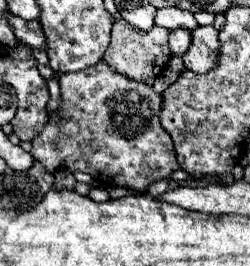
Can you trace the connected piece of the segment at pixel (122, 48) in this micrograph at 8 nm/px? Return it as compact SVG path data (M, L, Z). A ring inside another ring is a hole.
M120 18L114 22L112 40L110 40L108 52L104 54L104 62L112 70L116 70L118 74L124 74L130 80L146 82L148 78L158 76L166 68L166 64L172 56L170 46L168 46L168 34L170 34L170 30L162 28L162 26L154 26L150 32L140 32L132 24L128 24L126 20Z

